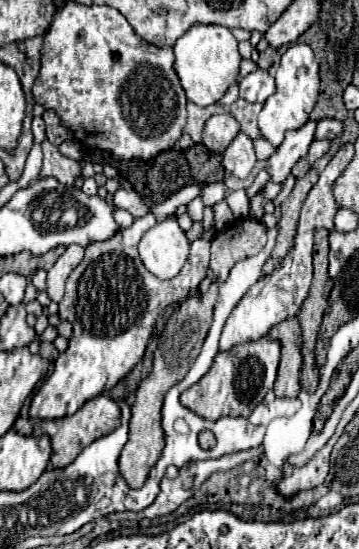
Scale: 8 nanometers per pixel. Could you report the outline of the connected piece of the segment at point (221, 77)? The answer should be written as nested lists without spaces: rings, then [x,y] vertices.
[[[193,26],[187,34],[183,34],[175,46],[175,70],[181,78],[181,86],[191,102],[197,106],[215,104],[229,90],[231,84],[239,78],[241,54],[237,50],[237,40],[225,26]]]

